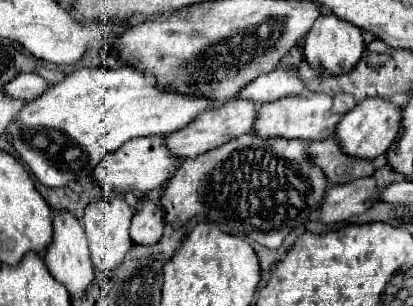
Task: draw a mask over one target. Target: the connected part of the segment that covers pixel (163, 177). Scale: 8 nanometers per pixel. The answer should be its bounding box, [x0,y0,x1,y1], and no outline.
[92,136,177,194]

